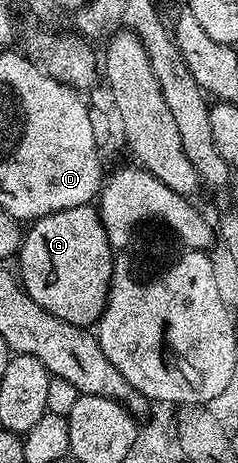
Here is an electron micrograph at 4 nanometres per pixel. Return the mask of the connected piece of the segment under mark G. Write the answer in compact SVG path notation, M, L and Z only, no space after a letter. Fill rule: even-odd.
M85 203L33 220L22 236L16 271L22 289L36 301L36 305L40 305L40 309L48 309L48 313L60 317L60 321L90 329L106 308L114 276L115 254L97 206Z

